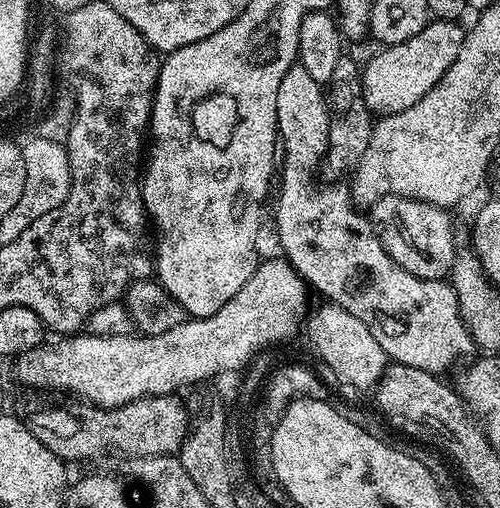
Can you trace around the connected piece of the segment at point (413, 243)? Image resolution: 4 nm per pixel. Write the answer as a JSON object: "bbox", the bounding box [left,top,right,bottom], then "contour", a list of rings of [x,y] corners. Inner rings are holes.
{"bbox":[372,195,454,279],"contour":[[[385,195],[372,204],[372,211],[382,244],[401,267],[421,279],[446,279],[453,272],[454,223],[447,208],[408,195]]]}

